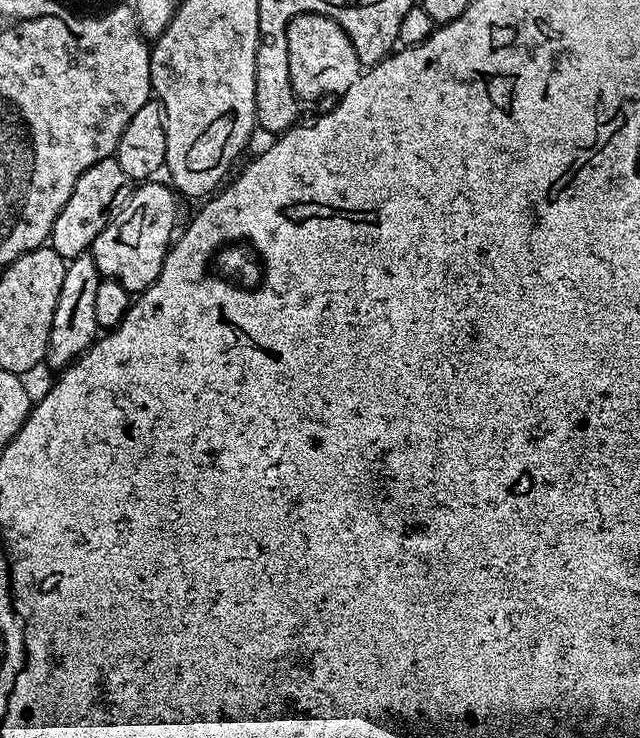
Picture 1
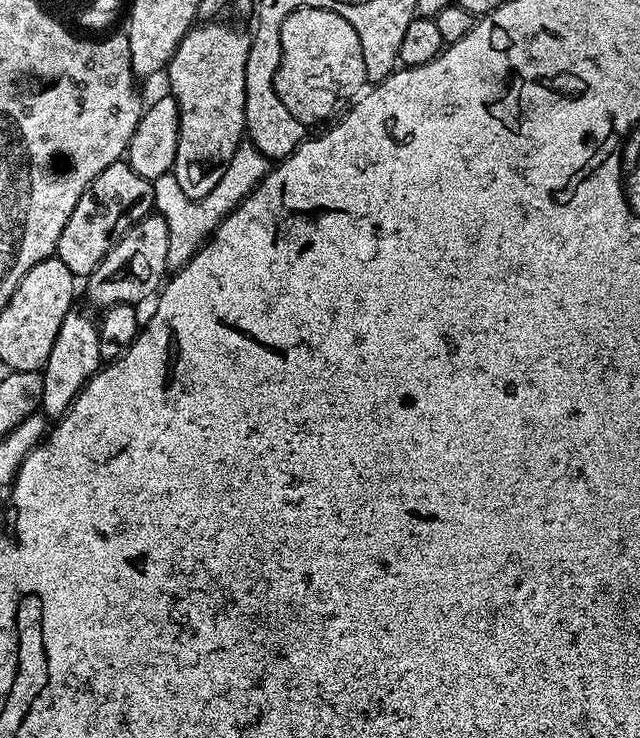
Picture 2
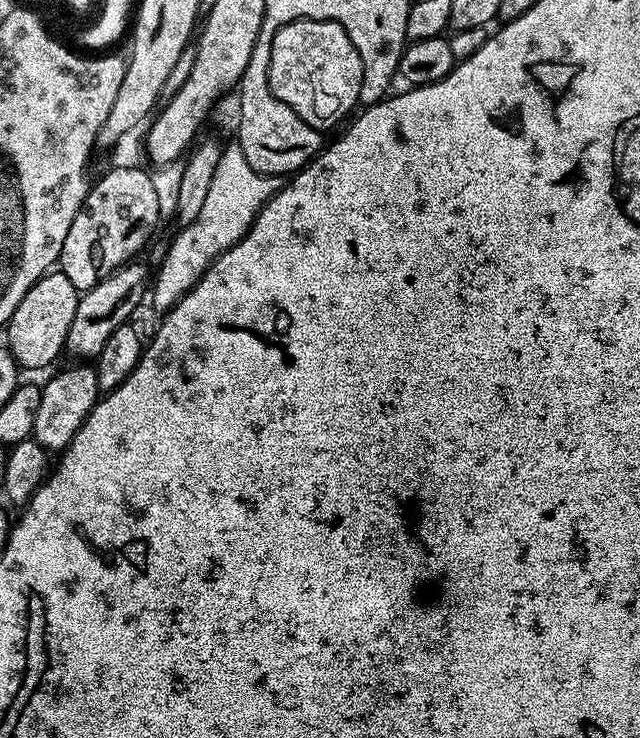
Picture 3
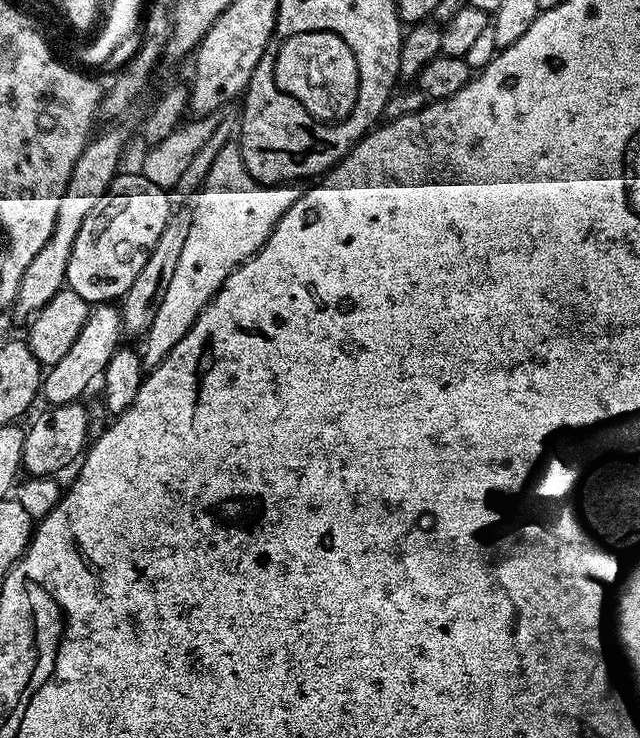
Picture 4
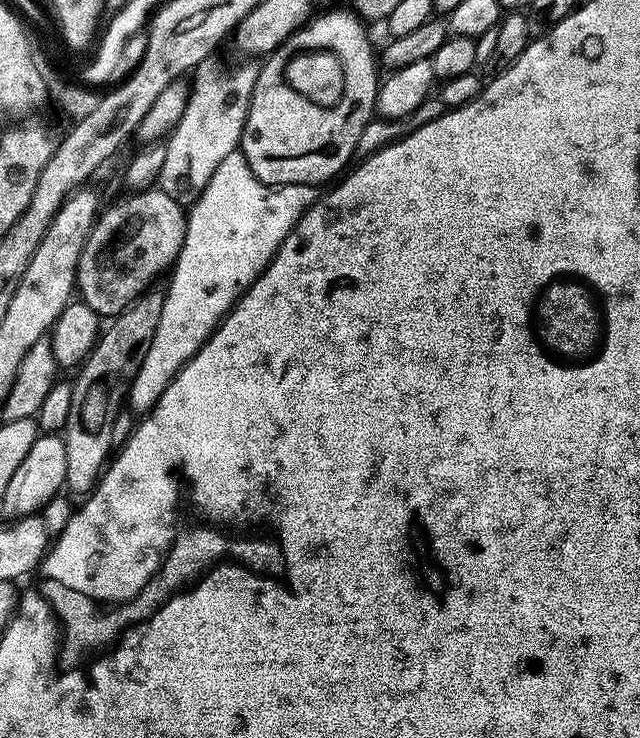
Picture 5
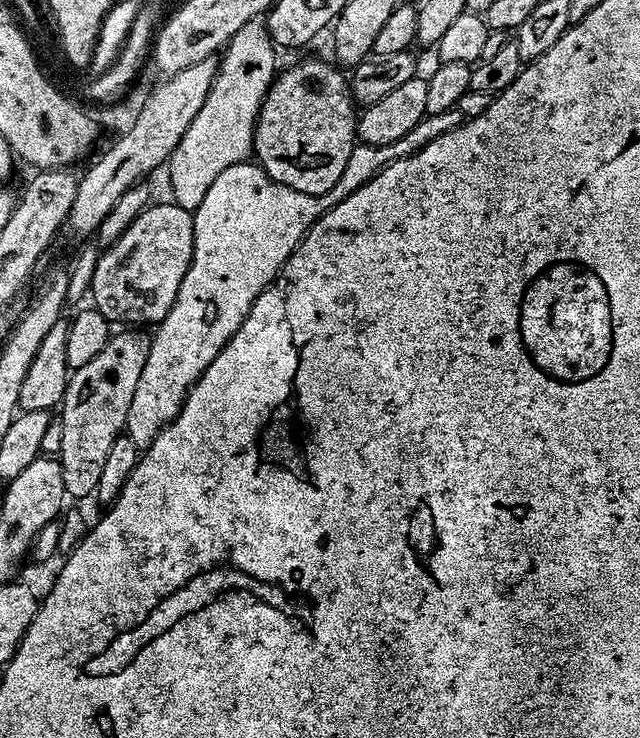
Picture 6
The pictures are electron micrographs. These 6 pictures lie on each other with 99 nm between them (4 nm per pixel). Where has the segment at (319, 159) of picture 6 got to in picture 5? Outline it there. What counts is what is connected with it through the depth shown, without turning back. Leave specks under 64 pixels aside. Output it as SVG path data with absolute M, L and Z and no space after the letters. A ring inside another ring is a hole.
M355 11L322 12L313 15L303 28L263 57L256 73L239 151L244 153L250 170L264 184L319 186L335 181L353 163L352 155L357 155L359 138L374 119L382 72L377 49L372 49L367 30L356 24ZM301 50L331 50L343 58L346 87L336 105L318 105L287 83L287 64Z

